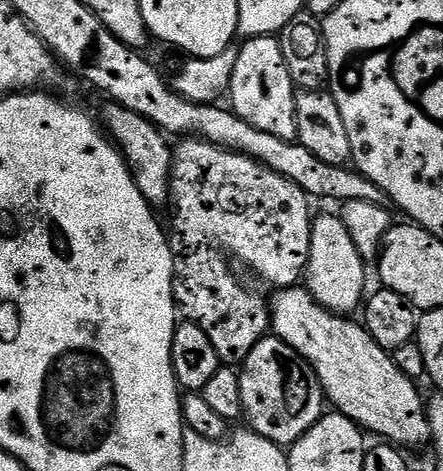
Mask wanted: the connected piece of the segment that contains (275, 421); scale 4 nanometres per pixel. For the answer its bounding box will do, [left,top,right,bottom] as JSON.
[241,337,325,445]

